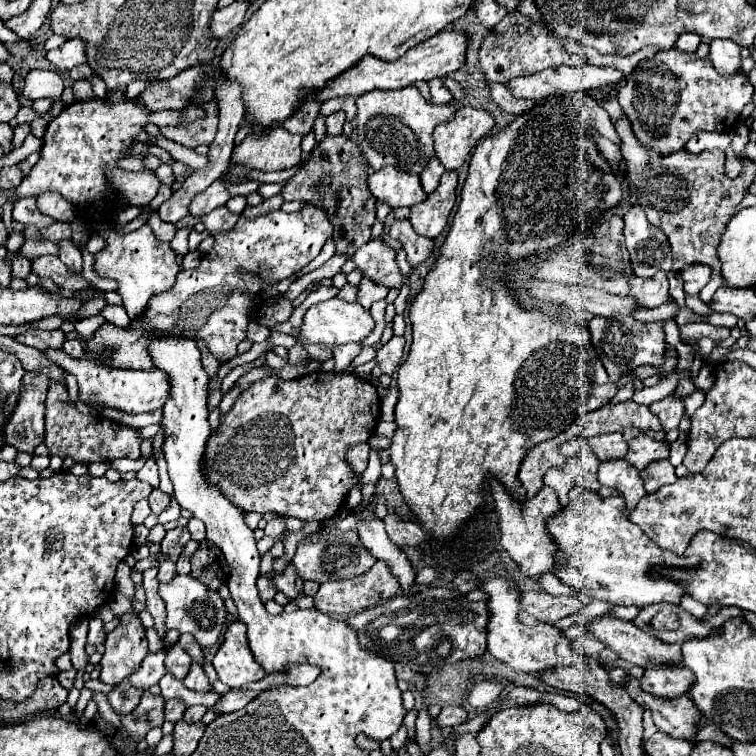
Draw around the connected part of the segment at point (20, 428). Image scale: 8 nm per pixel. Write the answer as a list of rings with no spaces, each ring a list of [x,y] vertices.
[[[25,373],[25,391],[19,397],[15,413],[5,425],[5,445],[33,453],[45,439],[45,395],[49,377],[41,373]]]

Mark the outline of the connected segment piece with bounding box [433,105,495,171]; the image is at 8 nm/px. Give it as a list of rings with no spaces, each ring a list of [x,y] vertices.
[[[469,105],[457,109],[451,121],[437,125],[433,131],[433,141],[437,157],[445,169],[453,171],[465,165],[473,145],[479,141],[479,137],[485,137],[493,125],[495,121],[489,111]]]

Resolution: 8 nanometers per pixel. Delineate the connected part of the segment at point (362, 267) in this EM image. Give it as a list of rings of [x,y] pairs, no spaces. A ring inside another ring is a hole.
[[[369,239],[365,245],[361,245],[355,251],[353,261],[363,277],[375,281],[377,285],[397,289],[403,285],[401,271],[395,263],[395,251],[381,239]]]

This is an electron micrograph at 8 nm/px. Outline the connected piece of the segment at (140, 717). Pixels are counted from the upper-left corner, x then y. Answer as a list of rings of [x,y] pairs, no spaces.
[[[143,691],[137,709],[133,709],[131,715],[121,717],[123,727],[135,743],[145,739],[149,729],[163,725],[163,705],[163,697],[155,697],[149,691]]]

